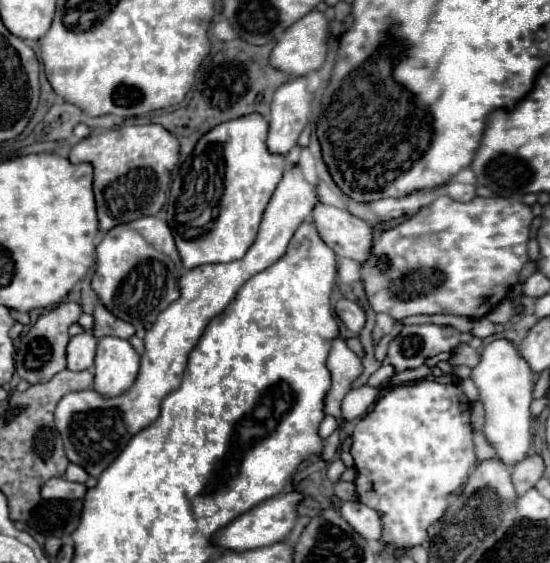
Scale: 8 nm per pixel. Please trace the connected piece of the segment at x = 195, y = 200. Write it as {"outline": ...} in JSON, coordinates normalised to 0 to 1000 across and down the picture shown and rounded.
{"outline":[[[460,199],[365,242],[311,327],[300,391],[336,476],[424,465],[464,430],[475,384],[518,306],[518,277],[485,266],[485,213]]]}

